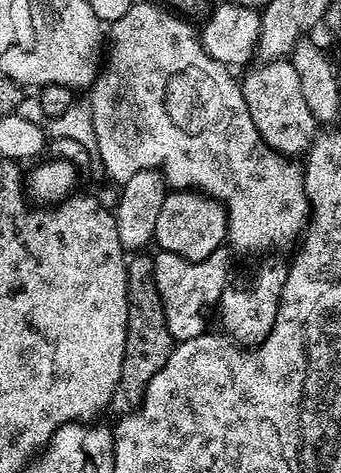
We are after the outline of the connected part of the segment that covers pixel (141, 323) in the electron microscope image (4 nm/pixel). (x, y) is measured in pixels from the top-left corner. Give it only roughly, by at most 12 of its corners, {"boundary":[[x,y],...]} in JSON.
{"boundary":[[127,260],[119,387],[142,401],[173,347],[155,261]]}

